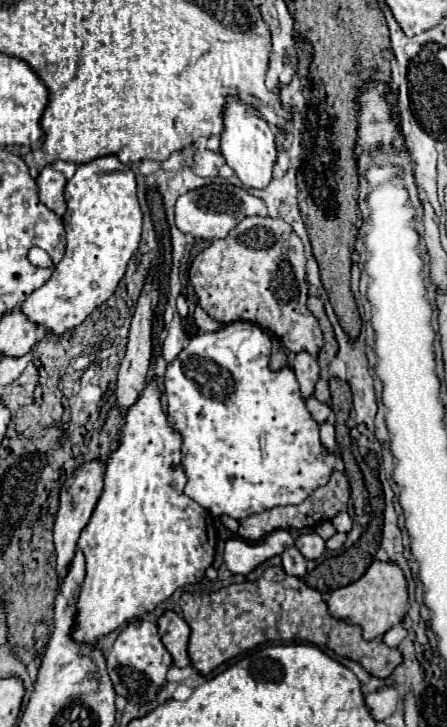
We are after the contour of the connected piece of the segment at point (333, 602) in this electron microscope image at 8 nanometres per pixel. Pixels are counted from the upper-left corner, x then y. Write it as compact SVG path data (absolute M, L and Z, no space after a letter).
M373 561L365 575L341 589L332 591L326 601L329 613L335 619L359 625L363 629L363 639L383 637L393 625L397 625L407 613L407 583L401 569L395 563Z

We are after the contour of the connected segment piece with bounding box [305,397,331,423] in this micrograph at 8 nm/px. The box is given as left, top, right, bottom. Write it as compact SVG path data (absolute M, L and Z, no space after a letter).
M309 397L305 403L307 403L307 409L309 409L311 417L313 417L317 423L323 423L323 421L327 421L327 417L329 417L331 409L329 409L325 403L319 403L315 397Z

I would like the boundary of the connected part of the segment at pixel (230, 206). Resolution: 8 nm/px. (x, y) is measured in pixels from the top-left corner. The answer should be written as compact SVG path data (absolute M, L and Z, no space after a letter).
M211 183L207 187L193 189L177 199L175 223L183 233L191 233L197 239L225 239L241 219L259 215L263 207L263 199L251 195L241 187L235 187L231 183Z

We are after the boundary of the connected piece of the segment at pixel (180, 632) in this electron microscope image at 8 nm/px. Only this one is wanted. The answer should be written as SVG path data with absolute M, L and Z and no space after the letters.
M165 611L157 621L157 629L159 629L161 641L165 643L165 649L173 657L173 665L177 667L191 665L189 653L187 653L189 625L175 611Z

